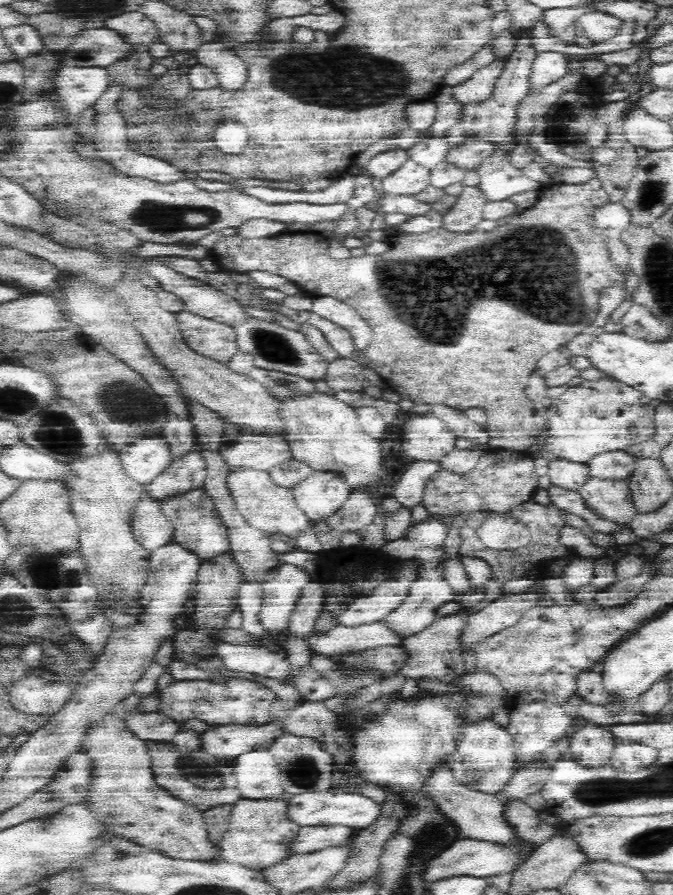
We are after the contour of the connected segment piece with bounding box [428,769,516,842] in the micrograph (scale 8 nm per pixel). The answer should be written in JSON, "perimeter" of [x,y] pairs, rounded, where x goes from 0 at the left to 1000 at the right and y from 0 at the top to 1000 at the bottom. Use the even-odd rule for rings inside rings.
{"perimeter":[[[669,859],[648,863],[636,876],[640,888],[654,896],[660,908],[682,923],[682,930],[688,936],[707,936],[710,939],[734,939],[750,941],[765,939],[761,926],[744,916],[746,894],[736,887],[701,884],[692,878],[682,876]]]}

